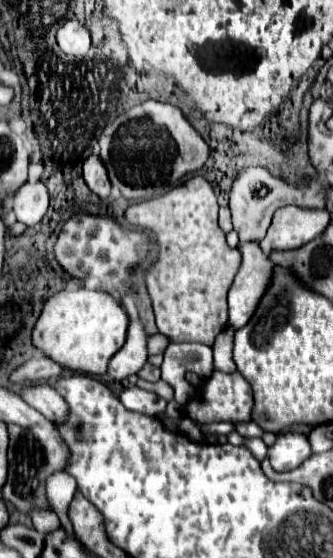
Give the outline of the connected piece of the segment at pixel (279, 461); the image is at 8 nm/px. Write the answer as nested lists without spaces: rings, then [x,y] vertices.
[[[285,433],[279,435],[275,445],[269,449],[269,461],[275,471],[291,471],[311,457],[311,443],[307,435]]]

